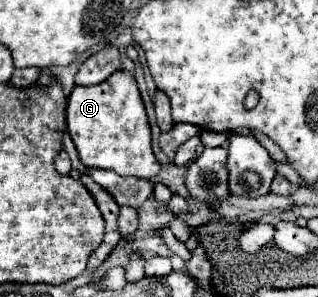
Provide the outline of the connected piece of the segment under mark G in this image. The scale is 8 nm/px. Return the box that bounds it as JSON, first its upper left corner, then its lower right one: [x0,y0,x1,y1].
[67,70,159,178]

